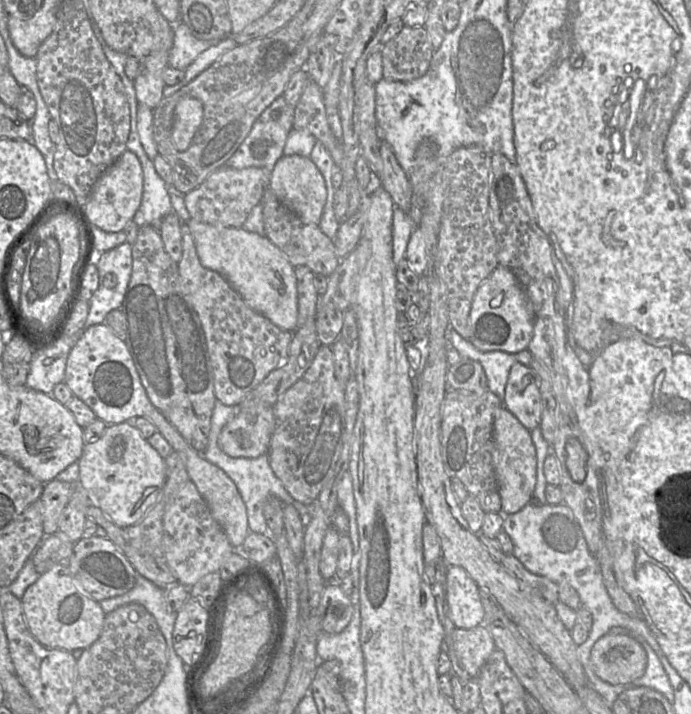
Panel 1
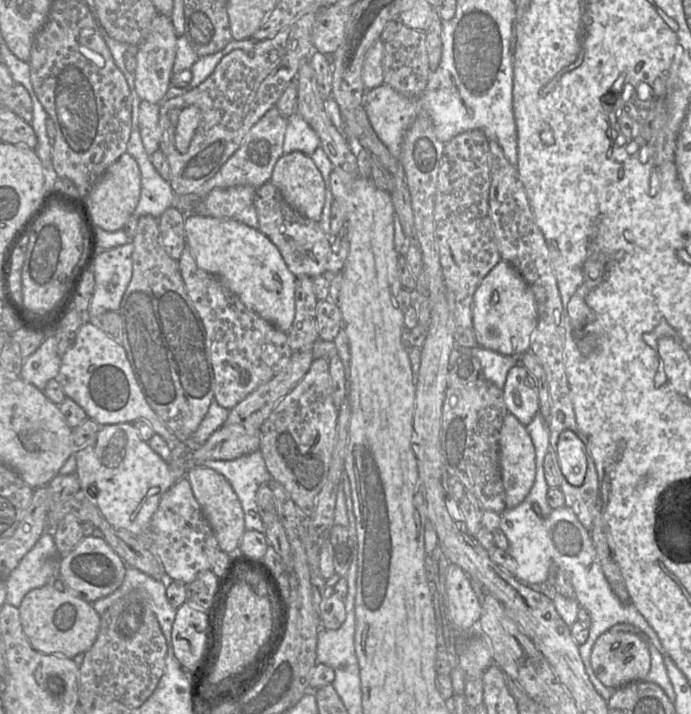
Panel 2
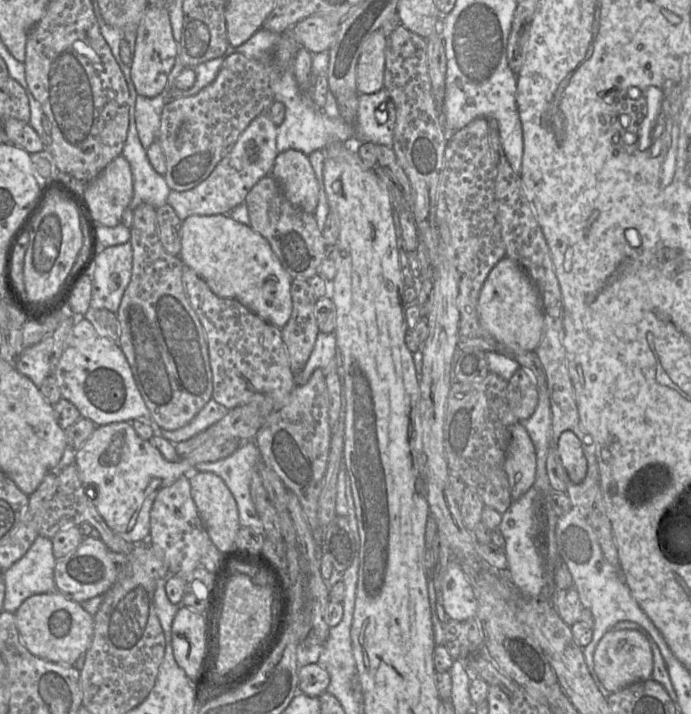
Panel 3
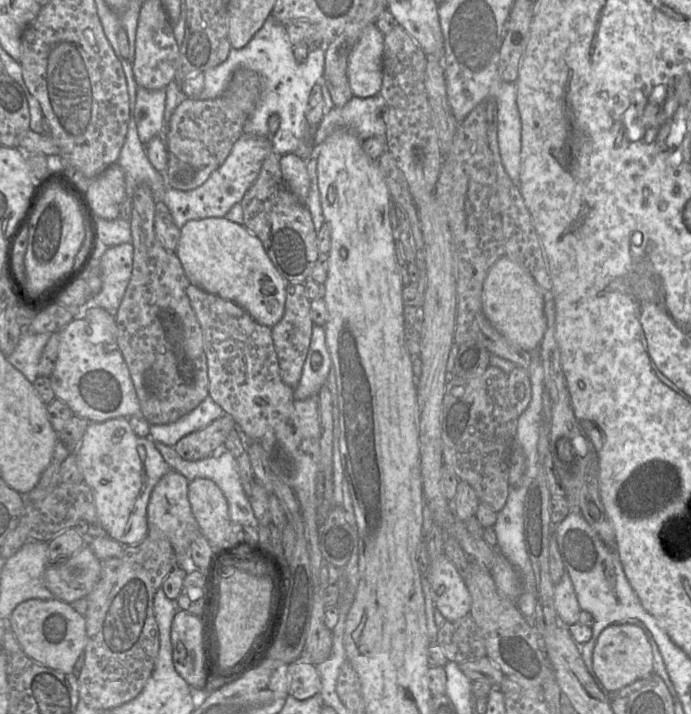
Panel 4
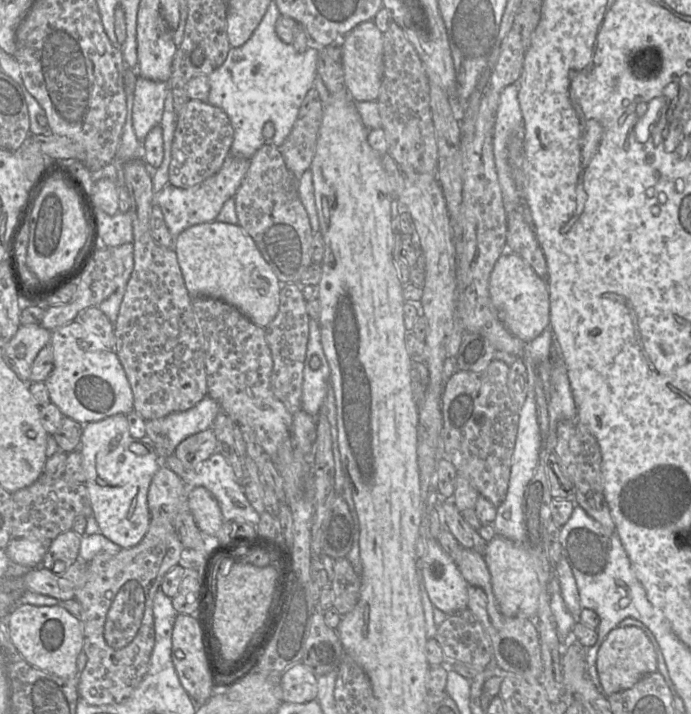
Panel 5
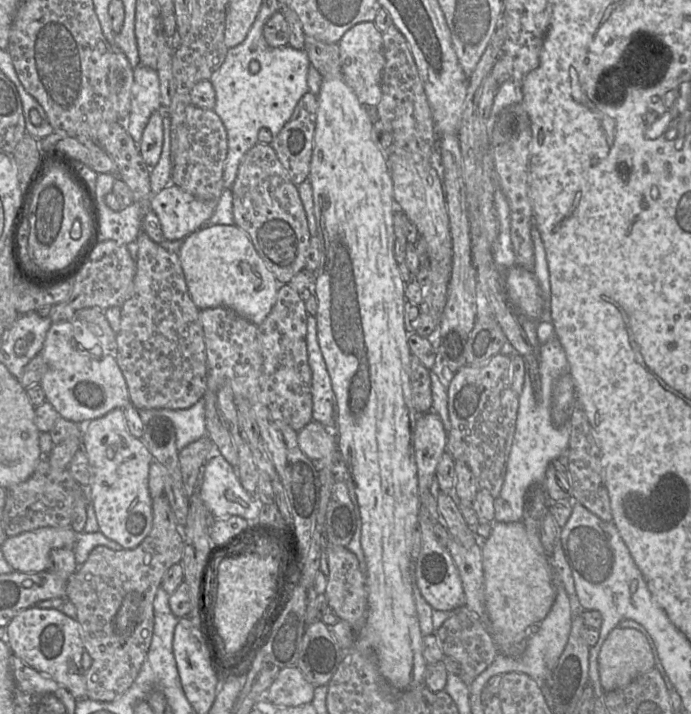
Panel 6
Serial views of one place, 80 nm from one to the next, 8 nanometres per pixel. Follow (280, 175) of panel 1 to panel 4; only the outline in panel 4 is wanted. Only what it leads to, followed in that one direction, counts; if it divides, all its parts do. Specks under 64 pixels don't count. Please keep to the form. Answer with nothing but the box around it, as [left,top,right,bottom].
[280,153,310,202]

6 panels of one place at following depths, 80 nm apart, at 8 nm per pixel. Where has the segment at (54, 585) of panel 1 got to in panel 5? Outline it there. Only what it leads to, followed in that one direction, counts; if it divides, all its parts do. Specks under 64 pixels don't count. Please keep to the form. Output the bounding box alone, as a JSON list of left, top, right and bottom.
[7,604,84,688]

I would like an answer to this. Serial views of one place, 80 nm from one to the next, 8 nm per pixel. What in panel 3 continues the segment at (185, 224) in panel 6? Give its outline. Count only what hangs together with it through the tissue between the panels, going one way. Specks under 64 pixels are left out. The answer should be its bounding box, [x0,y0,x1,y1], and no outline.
[167,111,278,221]

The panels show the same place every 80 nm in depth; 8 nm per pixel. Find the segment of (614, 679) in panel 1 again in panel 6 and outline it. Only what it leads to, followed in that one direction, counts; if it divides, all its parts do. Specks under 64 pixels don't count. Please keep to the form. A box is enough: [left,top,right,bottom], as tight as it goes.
[598,627,655,692]

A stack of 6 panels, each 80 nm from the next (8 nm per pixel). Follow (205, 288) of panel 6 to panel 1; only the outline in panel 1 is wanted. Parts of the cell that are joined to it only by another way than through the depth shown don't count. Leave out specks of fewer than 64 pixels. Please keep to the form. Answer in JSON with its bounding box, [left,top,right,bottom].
[186,218,298,332]

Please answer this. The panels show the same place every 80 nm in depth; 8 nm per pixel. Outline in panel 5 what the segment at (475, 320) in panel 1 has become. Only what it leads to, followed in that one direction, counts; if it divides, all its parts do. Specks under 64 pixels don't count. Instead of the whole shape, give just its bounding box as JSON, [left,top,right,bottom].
[489,254,550,344]

